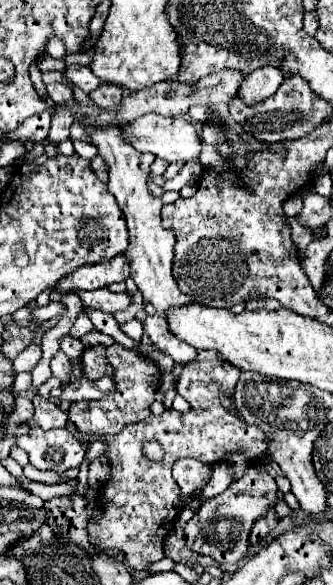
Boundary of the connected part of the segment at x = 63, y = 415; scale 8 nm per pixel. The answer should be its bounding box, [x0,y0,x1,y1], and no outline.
[26,392,68,430]

